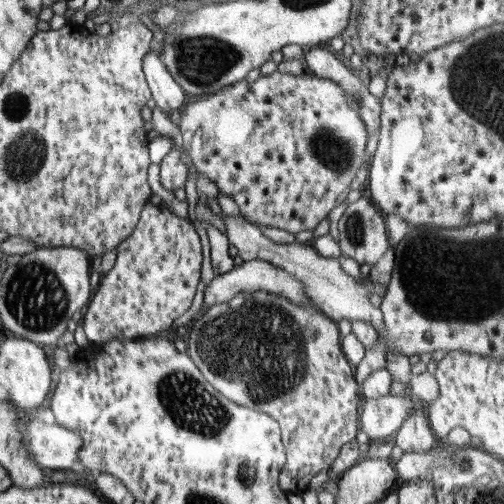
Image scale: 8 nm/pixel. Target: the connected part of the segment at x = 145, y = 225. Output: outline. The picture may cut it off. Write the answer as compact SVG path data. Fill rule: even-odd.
M147 203L138 217L134 231L117 247L117 257L112 269L100 278L98 290L88 304L88 311L80 321L92 345L110 339L136 339L166 332L176 318L180 318L190 308L198 283L201 279L202 245L193 223L178 217L165 205Z

